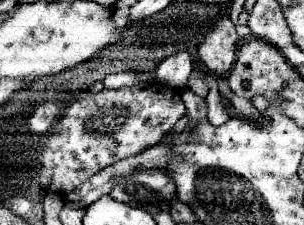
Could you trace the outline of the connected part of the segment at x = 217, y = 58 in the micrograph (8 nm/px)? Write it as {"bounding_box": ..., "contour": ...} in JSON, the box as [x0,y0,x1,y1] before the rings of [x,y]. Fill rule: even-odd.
{"bounding_box":[199,16,241,76],"contour":[[[225,16],[225,20],[217,20],[217,24],[213,26],[213,30],[209,32],[209,36],[205,36],[205,42],[199,46],[199,62],[215,76],[227,76],[229,70],[235,64],[235,52],[237,46],[241,44],[241,38],[237,36],[235,24]]]}

